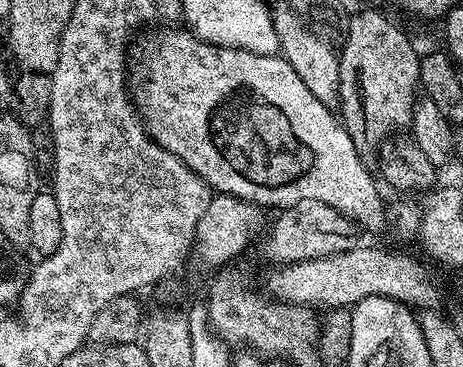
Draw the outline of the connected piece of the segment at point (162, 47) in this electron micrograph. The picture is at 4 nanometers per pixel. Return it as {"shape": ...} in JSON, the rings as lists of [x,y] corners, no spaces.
{"shape":[[[159,29],[156,35],[151,35],[143,44],[139,47],[139,52],[134,52],[133,55],[133,67],[135,63],[135,72],[132,70],[129,75],[129,91],[133,96],[133,102],[135,105],[136,111],[139,113],[139,118],[143,121],[143,126],[148,135],[150,135],[151,140],[154,141],[157,145],[161,145],[161,149],[165,149],[169,153],[173,153],[173,157],[177,157],[190,169],[193,173],[199,175],[200,180],[204,184],[207,183],[211,187],[216,187],[214,190],[221,195],[231,195],[235,199],[244,199],[250,203],[256,203],[260,209],[267,209],[267,207],[275,207],[274,209],[286,209],[289,207],[296,207],[298,203],[304,203],[305,201],[321,201],[325,205],[329,205],[333,209],[337,209],[340,213],[346,216],[347,219],[352,221],[360,221],[359,219],[367,219],[370,217],[374,211],[382,212],[385,207],[384,200],[379,200],[379,187],[380,184],[377,182],[375,184],[375,179],[373,176],[367,172],[367,167],[363,164],[363,159],[359,156],[359,151],[355,148],[355,143],[357,143],[356,136],[352,135],[350,130],[340,120],[337,118],[336,112],[330,107],[326,107],[321,101],[317,101],[317,97],[313,97],[313,93],[309,93],[308,86],[305,85],[305,81],[301,77],[297,77],[297,73],[293,73],[293,65],[289,65],[280,57],[278,54],[271,55],[262,55],[261,53],[249,52],[241,48],[233,47],[220,47],[215,46],[212,43],[207,43],[203,39],[199,39],[195,32],[191,29],[184,29],[185,31],[167,31],[171,29]]]}

